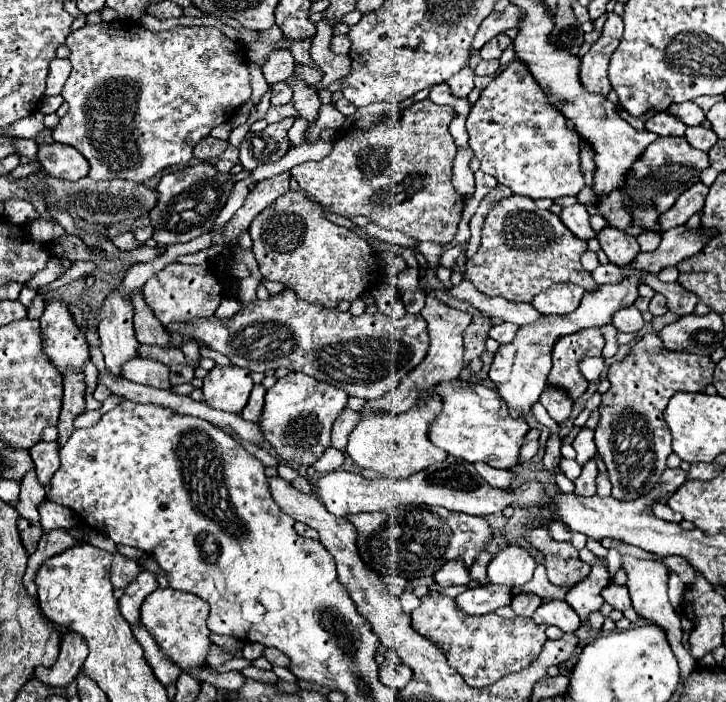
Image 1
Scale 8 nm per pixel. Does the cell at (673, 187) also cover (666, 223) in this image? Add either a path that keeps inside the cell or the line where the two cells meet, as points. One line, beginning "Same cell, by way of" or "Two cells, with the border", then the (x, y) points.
Two cells, with the border (659, 215), (668, 212), (676, 203), (676, 200), (690, 186), (700, 181)

